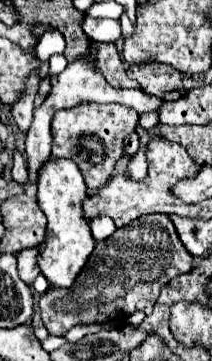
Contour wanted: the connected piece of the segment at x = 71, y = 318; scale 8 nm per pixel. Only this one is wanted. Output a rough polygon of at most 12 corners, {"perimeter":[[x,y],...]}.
{"perimeter":[[168,215],[96,243],[40,301],[52,335],[134,311],[192,269]]}

